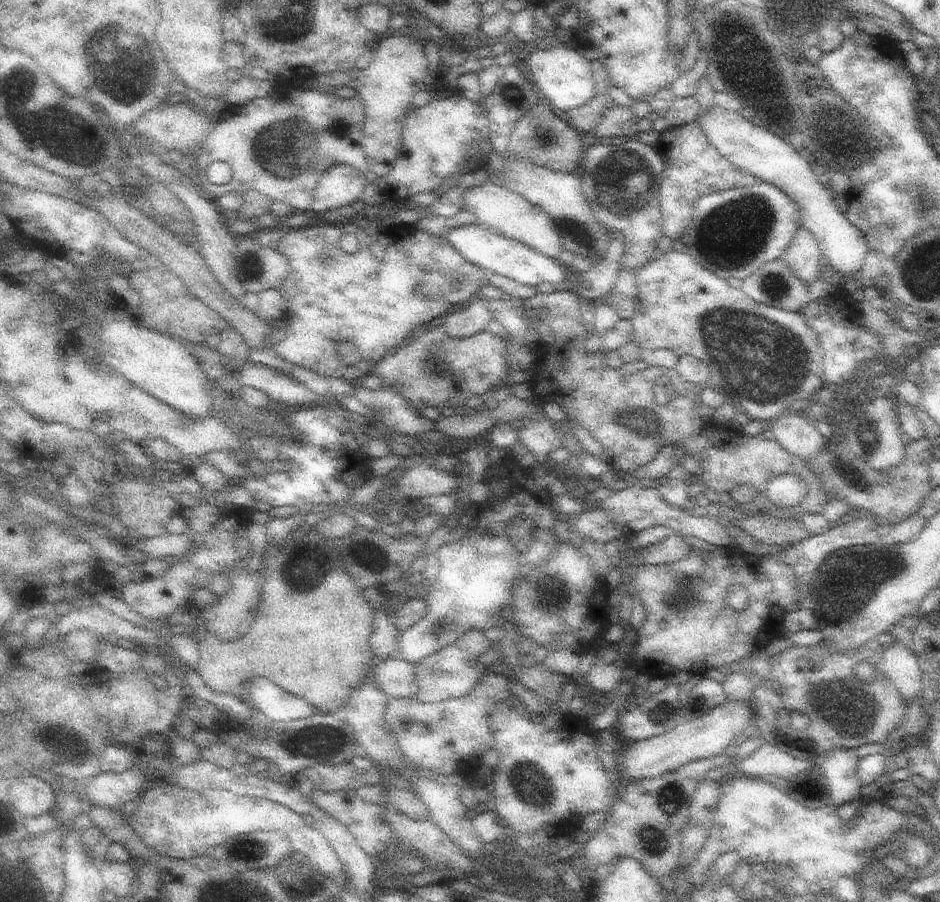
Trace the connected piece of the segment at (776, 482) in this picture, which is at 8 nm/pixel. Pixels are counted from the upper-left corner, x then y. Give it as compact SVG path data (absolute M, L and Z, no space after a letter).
M780 474L773 476L772 482L766 486L768 500L780 508L798 506L806 496L806 482L796 474Z

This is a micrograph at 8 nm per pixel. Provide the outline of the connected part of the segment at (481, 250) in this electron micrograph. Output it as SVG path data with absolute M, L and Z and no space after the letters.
M477 222L455 228L452 232L448 232L447 238L464 258L480 266L486 272L501 274L503 277L511 278L522 284L537 287L543 282L550 282L554 285L560 285L560 282L573 276L564 265L560 264L559 260L552 260L552 258L536 252L534 248L504 236L502 233L494 232L490 227Z

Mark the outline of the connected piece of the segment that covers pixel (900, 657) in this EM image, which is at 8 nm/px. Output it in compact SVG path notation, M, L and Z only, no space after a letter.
M900 641L883 649L880 668L894 682L906 704L916 702L922 694L922 671L913 648Z

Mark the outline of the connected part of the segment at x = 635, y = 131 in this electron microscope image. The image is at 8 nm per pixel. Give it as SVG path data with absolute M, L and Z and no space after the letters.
M615 103L602 118L602 122L596 126L593 136L620 137L630 136L635 138L639 134L638 116L629 107Z

